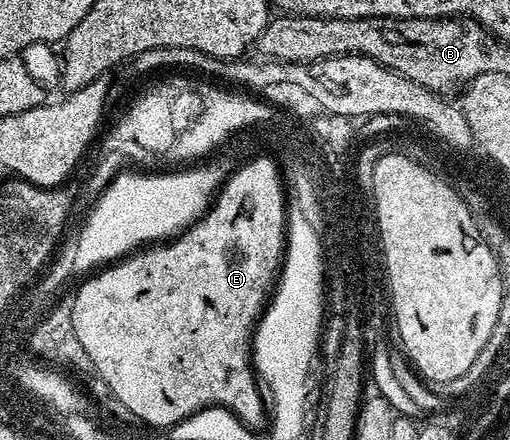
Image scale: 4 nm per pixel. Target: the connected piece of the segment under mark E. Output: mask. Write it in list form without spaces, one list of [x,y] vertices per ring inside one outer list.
[[[264,158],[258,164],[250,164],[250,168],[234,174],[234,184],[226,188],[226,196],[222,196],[222,204],[214,208],[214,216],[210,216],[206,224],[195,220],[194,232],[190,232],[190,236],[186,236],[182,244],[174,244],[174,248],[166,248],[163,252],[150,252],[150,256],[142,256],[142,260],[115,263],[102,270],[107,272],[84,281],[82,292],[73,293],[72,326],[76,338],[80,340],[80,346],[84,346],[91,369],[95,373],[98,371],[99,381],[103,385],[113,384],[113,388],[122,395],[129,408],[133,411],[140,410],[147,418],[152,418],[154,424],[166,424],[166,420],[177,419],[177,415],[189,412],[190,408],[198,408],[199,404],[210,400],[222,400],[222,403],[230,404],[230,408],[238,408],[242,416],[253,420],[262,414],[262,408],[258,408],[258,396],[254,396],[254,384],[250,384],[250,372],[246,372],[246,332],[250,332],[250,320],[254,320],[254,315],[264,311],[264,305],[271,295],[266,284],[270,284],[270,275],[274,272],[274,260],[284,252],[284,221],[288,212],[284,204],[282,208],[282,184],[278,181],[278,176],[280,178],[280,172],[273,159]]]

